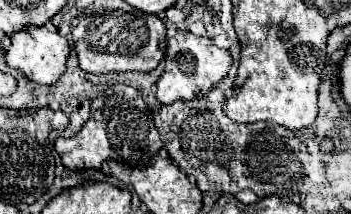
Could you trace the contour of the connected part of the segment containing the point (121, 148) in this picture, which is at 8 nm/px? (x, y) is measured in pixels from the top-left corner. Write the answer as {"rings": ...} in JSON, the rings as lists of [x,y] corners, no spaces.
{"rings":[[[116,84],[92,100],[92,114],[82,130],[72,138],[58,138],[56,152],[62,158],[62,164],[70,170],[100,170],[100,164],[106,160],[118,160],[124,166],[144,166],[158,156],[162,140],[150,118],[150,110],[142,100],[136,88]]]}

